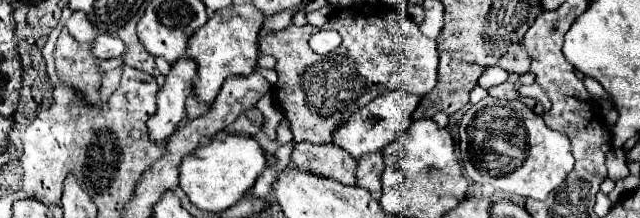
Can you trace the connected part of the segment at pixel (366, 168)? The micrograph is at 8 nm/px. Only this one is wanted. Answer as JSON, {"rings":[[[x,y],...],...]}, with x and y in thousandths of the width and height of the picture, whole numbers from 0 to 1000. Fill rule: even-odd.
{"rings":[[[580,702],[570,711],[558,748],[558,858],[577,867],[586,904],[595,894],[595,794],[598,794],[598,729],[595,702]]]}

